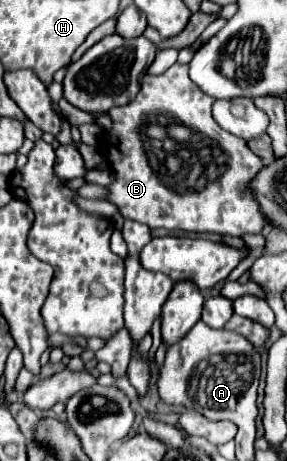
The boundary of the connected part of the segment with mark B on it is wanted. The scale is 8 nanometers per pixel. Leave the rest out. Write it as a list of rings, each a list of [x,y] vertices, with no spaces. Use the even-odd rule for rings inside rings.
[[[175,63],[173,67],[169,67],[163,75],[145,75],[143,77],[143,83],[141,83],[141,89],[137,93],[137,97],[129,103],[129,105],[123,105],[123,107],[113,107],[109,111],[111,119],[113,119],[113,129],[105,135],[101,133],[99,137],[99,149],[103,151],[103,155],[107,155],[107,159],[111,161],[111,167],[117,175],[117,179],[109,185],[109,201],[113,201],[121,215],[125,219],[133,219],[133,221],[141,221],[149,227],[165,227],[165,229],[183,229],[183,231],[195,231],[195,233],[219,233],[219,235],[231,235],[231,237],[241,237],[245,233],[261,233],[263,227],[265,227],[265,215],[261,213],[261,207],[257,205],[257,199],[253,197],[253,189],[251,189],[251,181],[253,177],[265,167],[263,159],[257,157],[249,147],[247,147],[247,141],[241,141],[239,137],[233,137],[231,133],[225,133],[217,121],[213,121],[213,113],[211,113],[211,107],[213,107],[213,97],[209,97],[207,93],[203,93],[189,77],[189,71],[187,71],[187,65],[179,65]],[[173,127],[185,127],[189,129],[191,137],[187,141],[179,141],[175,139],[173,135]]]

